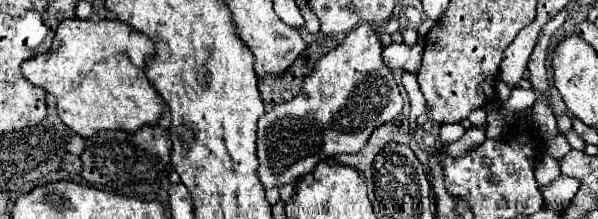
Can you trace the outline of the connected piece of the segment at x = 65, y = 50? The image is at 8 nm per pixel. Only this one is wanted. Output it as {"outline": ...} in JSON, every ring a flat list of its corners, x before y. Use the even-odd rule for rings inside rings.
{"outline":[[64,19,56,29,56,37,52,49,44,55,28,59,22,63,22,75,36,87,42,87,46,93,56,97,58,115,64,125,76,131,82,137,90,137,96,131,122,129,134,131,142,125,156,125,158,117,164,111,164,101,150,85,144,75,144,61,154,53,154,41,144,33,132,29,124,21,118,19]]}

